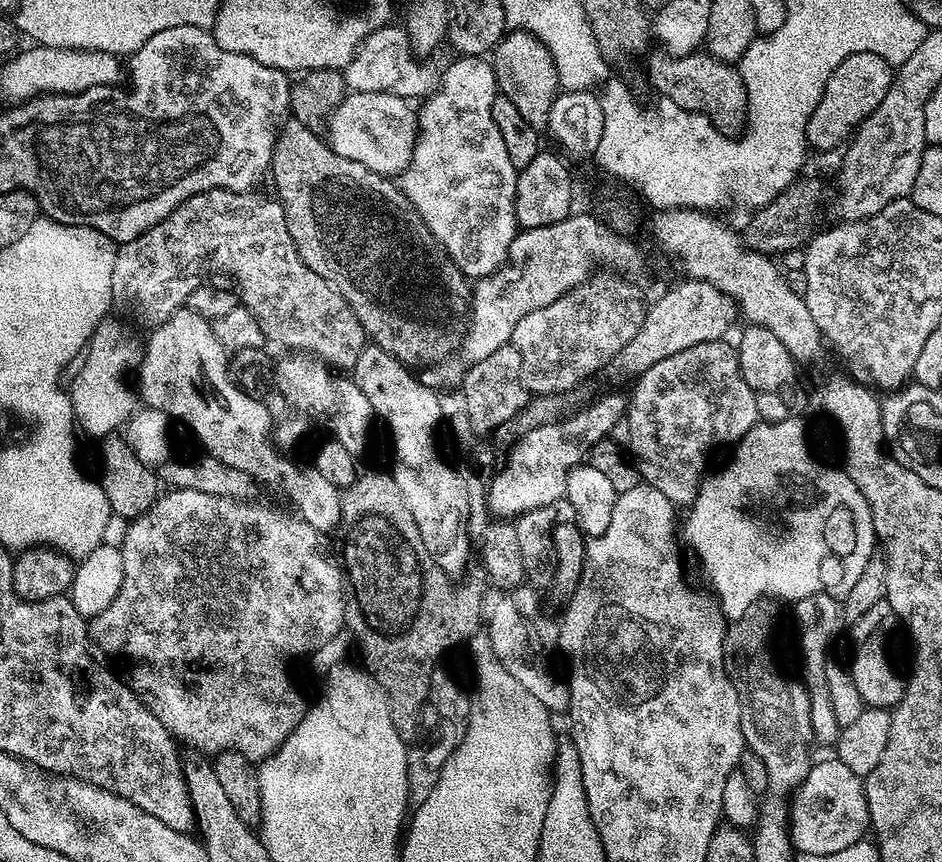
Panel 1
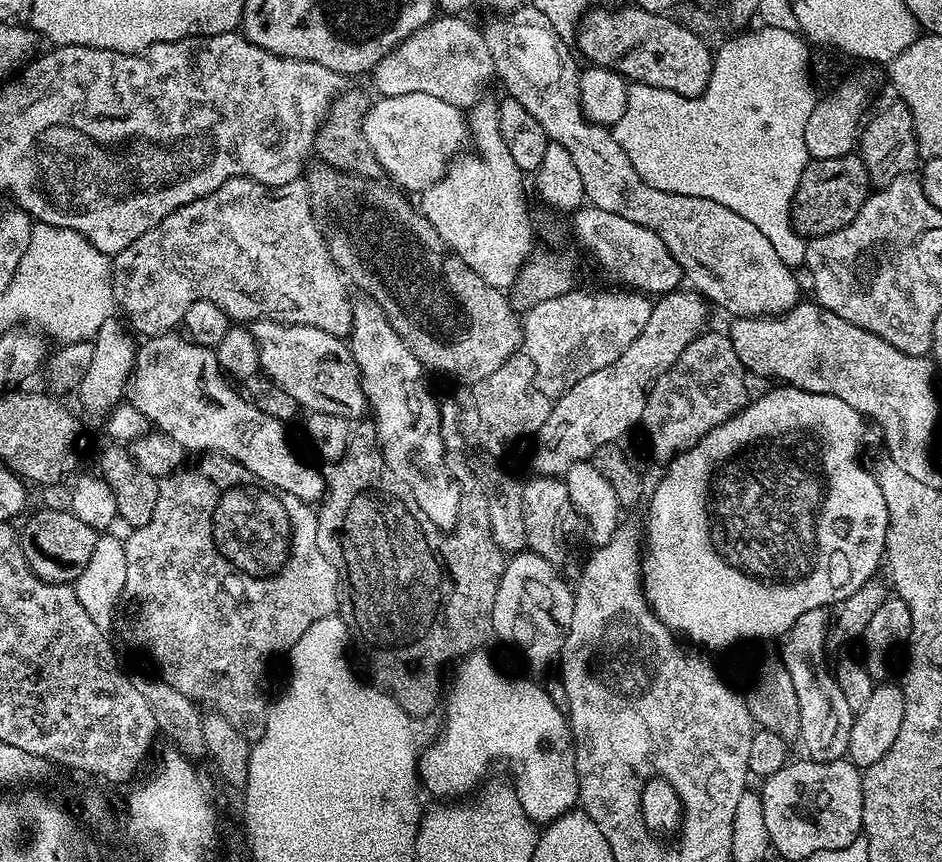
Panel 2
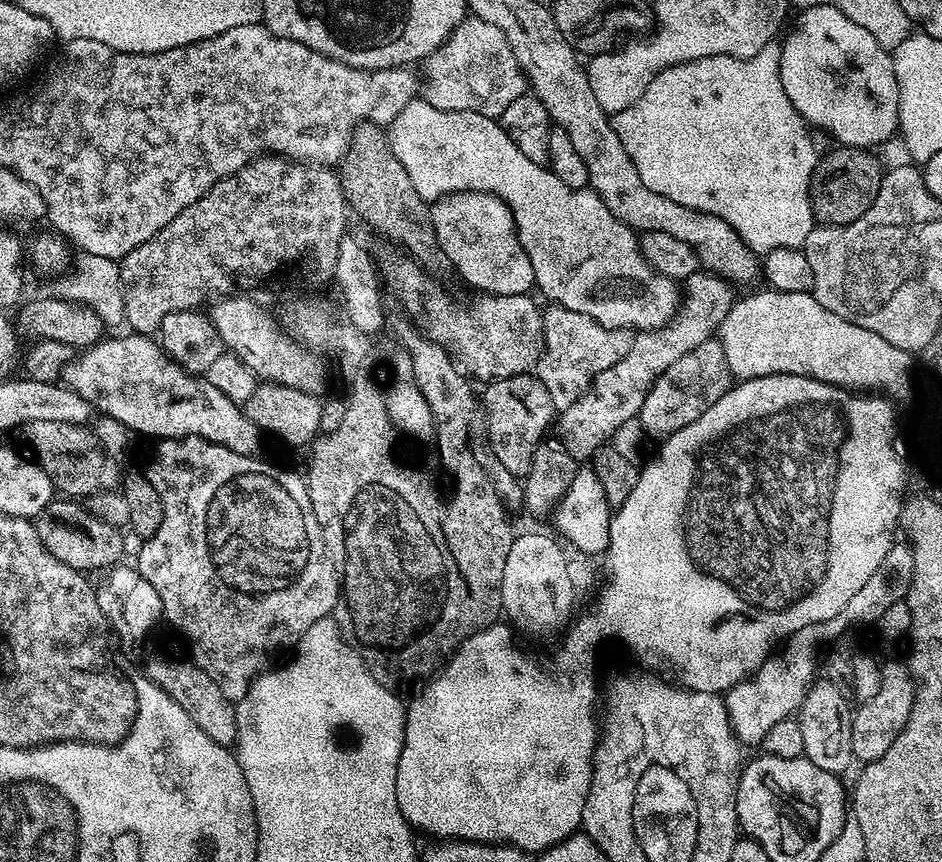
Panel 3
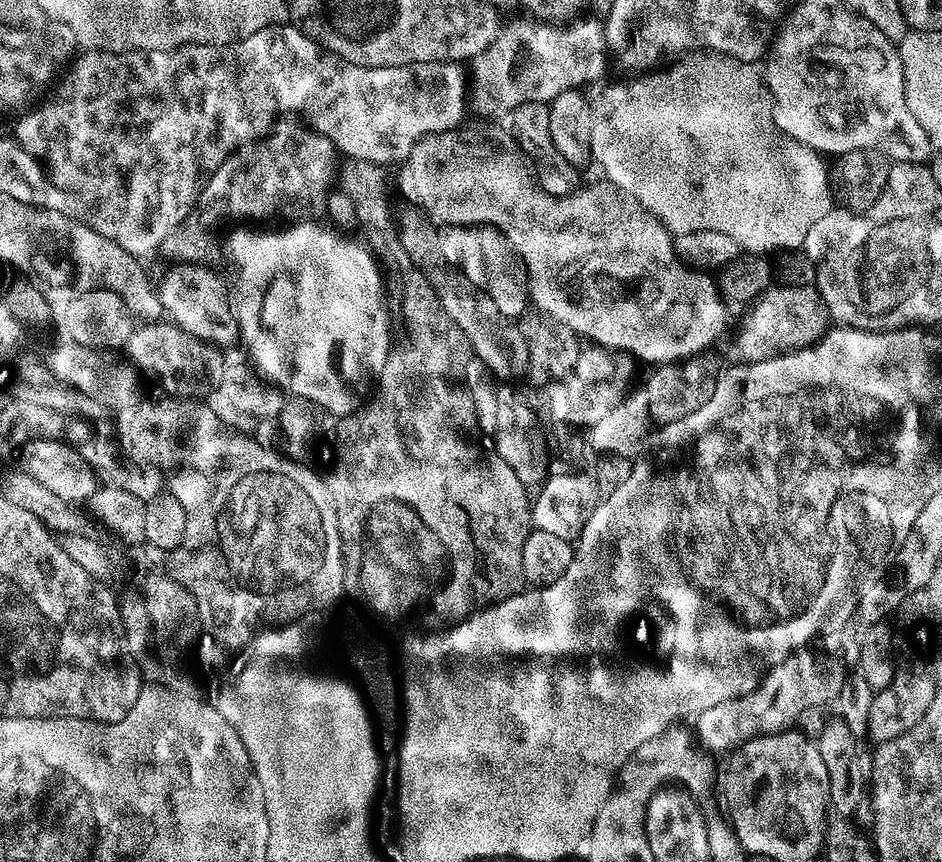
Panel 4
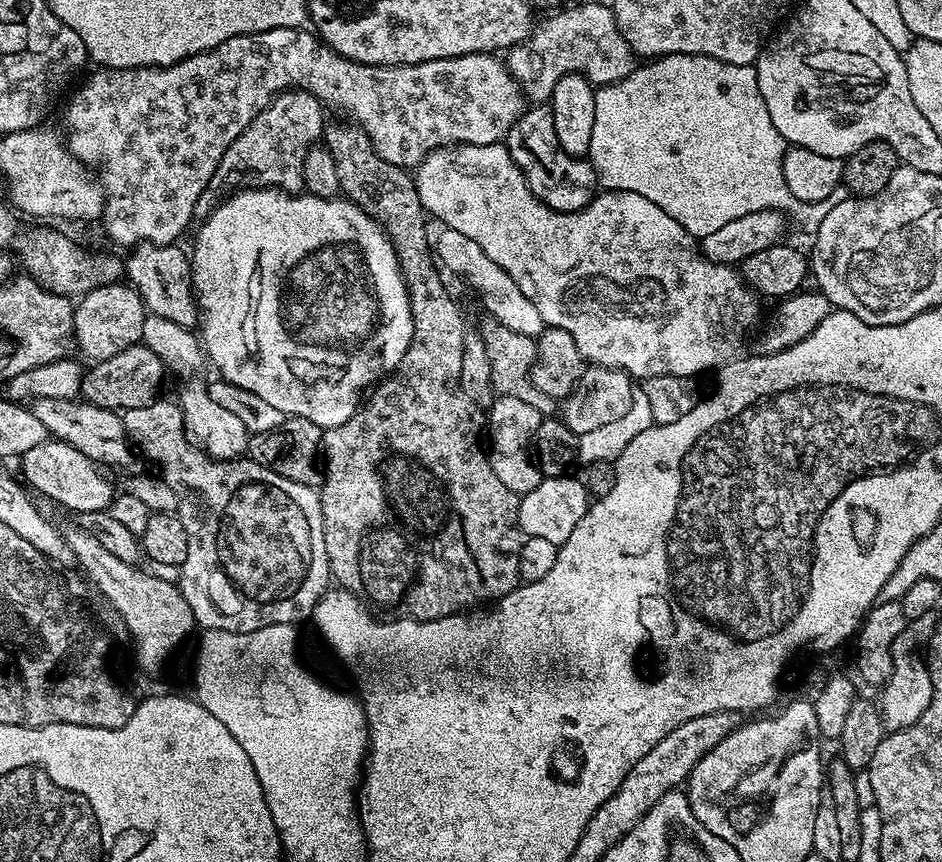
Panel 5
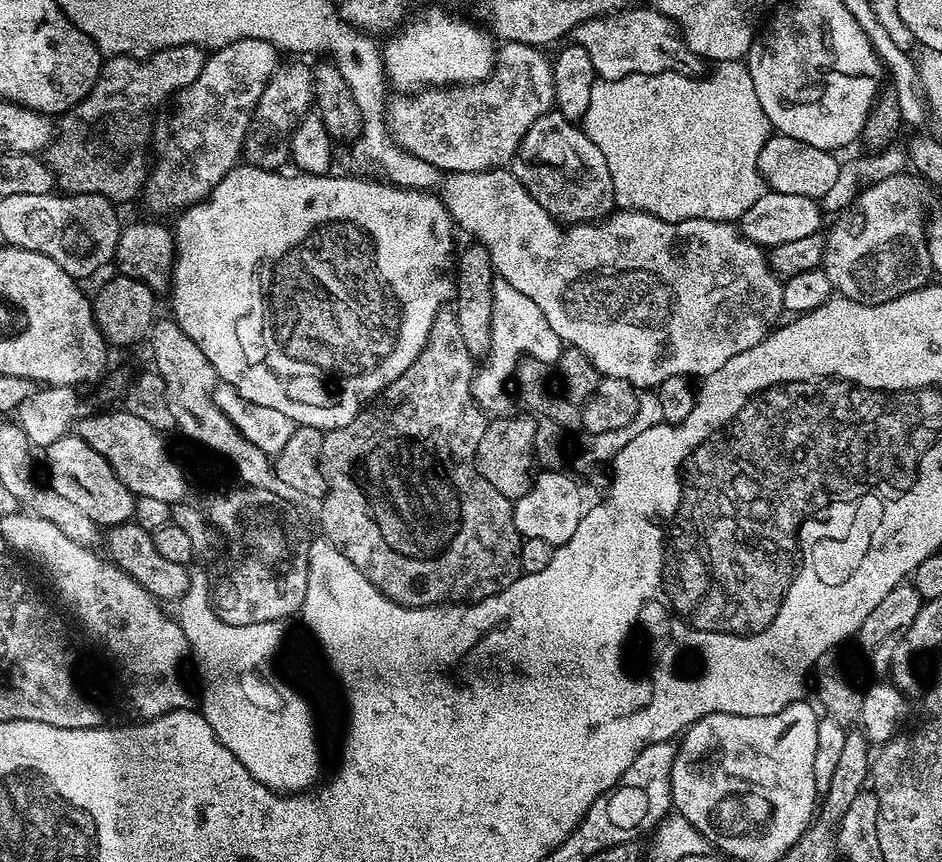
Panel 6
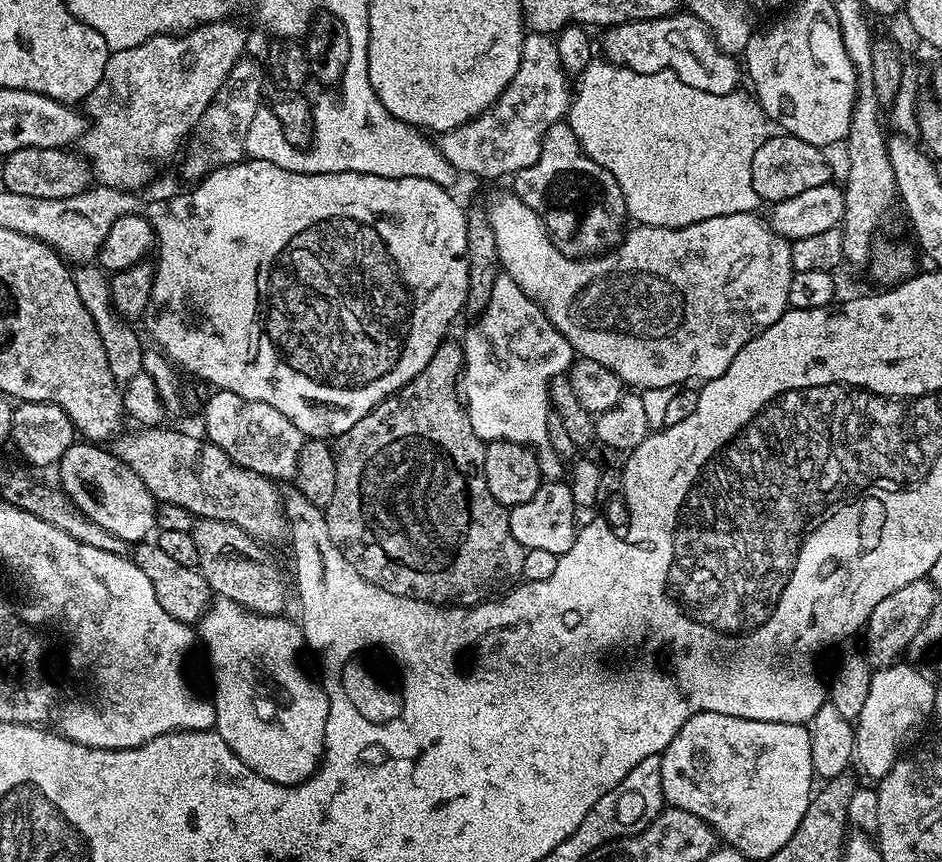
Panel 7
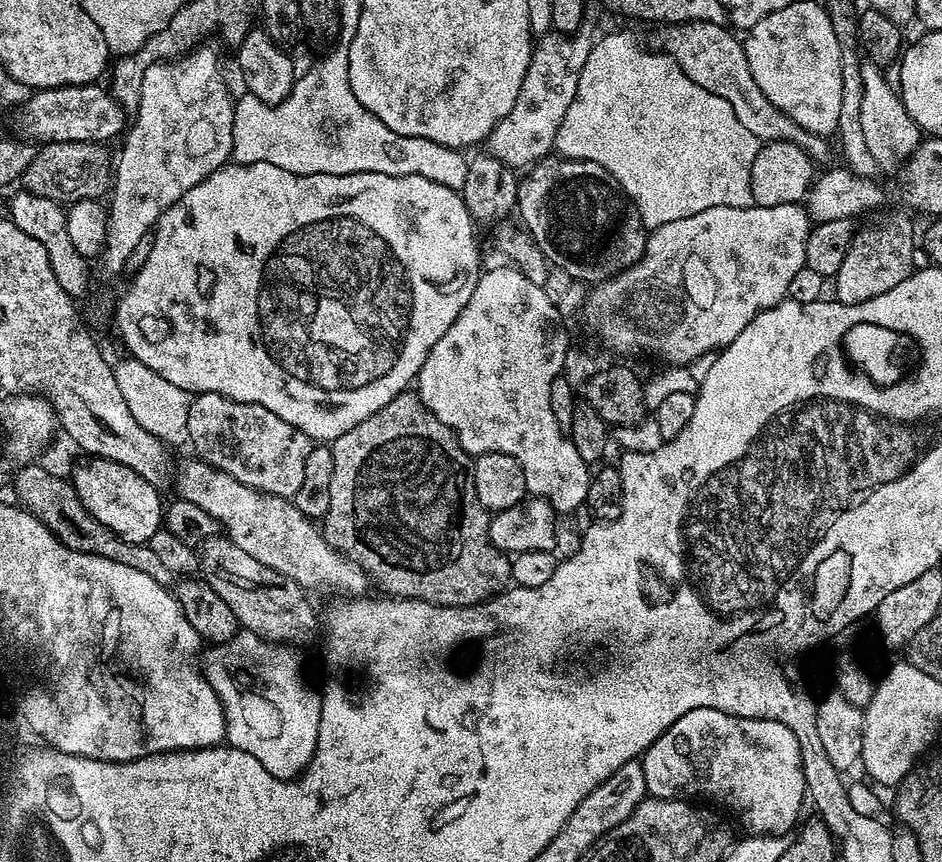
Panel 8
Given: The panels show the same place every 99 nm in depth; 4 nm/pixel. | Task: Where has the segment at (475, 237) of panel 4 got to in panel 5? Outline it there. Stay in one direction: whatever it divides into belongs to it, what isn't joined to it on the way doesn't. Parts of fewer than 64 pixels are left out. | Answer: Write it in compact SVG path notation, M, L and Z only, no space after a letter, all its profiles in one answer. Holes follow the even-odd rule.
M444 228L441 233L434 240L434 252L439 263L444 263L454 275L461 276L484 299L484 308L488 311L485 313L518 334L539 337L546 327L544 319L542 314L538 314L538 306L534 306L534 302L518 290L518 282L514 282L514 278L510 278L510 274L506 274L506 270L502 270L502 266L498 266L498 262L494 262L494 258L490 258L478 242L474 242L474 238L466 238L466 234L458 234L458 230L453 228Z

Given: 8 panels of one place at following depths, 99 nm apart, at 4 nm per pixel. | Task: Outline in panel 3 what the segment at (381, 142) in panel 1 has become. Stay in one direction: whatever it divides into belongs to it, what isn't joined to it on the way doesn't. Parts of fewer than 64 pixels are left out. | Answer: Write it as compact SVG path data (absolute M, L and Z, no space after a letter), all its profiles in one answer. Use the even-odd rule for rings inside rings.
M417 98L406 106L406 110L402 110L402 114L398 114L398 118L394 118L394 122L387 129L386 135L388 145L392 147L394 152L394 158L398 158L398 162L402 162L406 174L410 174L410 182L414 182L414 190L418 190L418 194L423 200L435 202L457 192L485 192L491 196L496 196L511 210L512 217L516 223L516 233L522 242L526 258L530 260L530 266L534 272L535 287L538 292L540 288L541 294L548 299L548 302L566 310L574 310L578 314L586 314L590 318L594 318L594 322L598 322L607 328L622 328L625 330L660 328L676 315L682 303L681 289L678 287L677 281L658 274L658 270L654 270L649 266L644 257L641 237L636 229L629 226L629 224L623 224L618 218L614 218L614 214L610 214L610 210L606 210L606 202L602 202L602 198L598 198L598 194L593 192L591 187L571 189L570 186L566 186L566 183L562 182L562 179L552 172L550 167L530 162L530 158L526 158L526 154L522 154L522 150L518 150L518 146L514 146L514 142L506 134L506 130L500 124L499 119L483 116L480 112L438 110L433 104L429 104L427 100Z

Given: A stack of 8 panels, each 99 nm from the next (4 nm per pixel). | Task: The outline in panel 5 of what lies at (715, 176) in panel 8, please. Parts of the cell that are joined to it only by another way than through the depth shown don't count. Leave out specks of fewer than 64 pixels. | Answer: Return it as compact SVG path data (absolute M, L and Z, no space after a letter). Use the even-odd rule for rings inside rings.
M670 54L641 63L633 68L632 73L613 84L602 84L596 88L594 98L594 134L590 134L590 150L587 159L590 161L599 183L605 189L614 192L633 192L642 194L642 198L650 198L654 206L662 206L670 218L674 218L691 236L703 238L706 234L714 234L726 222L734 222L734 218L742 218L746 214L754 214L767 208L777 209L781 204L788 204L791 194L783 177L783 158L786 142L782 134L770 122L770 110L766 110L766 102L762 102L762 90L758 90L756 69L751 64L738 66L730 62L722 62L713 56L691 56L690 54Z

